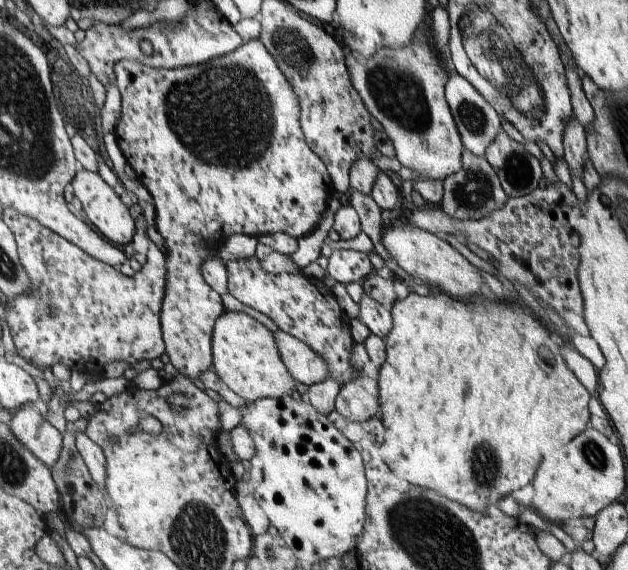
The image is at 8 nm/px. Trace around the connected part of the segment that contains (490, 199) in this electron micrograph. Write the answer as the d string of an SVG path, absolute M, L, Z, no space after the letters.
M465 149L463 167L460 172L443 180L444 191L441 209L451 219L465 221L468 219L480 220L505 207L508 197L501 187L500 177L484 156L476 156Z

